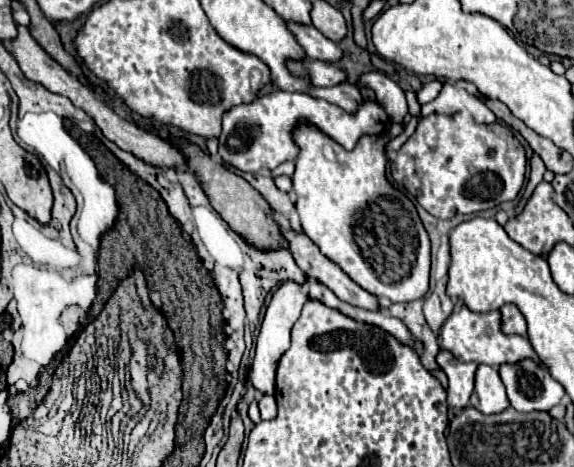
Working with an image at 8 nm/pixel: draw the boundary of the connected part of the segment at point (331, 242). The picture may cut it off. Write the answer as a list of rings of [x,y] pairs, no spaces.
[[[295,128],[295,144],[301,150],[295,160],[293,174],[293,192],[297,196],[295,208],[305,234],[331,262],[335,262],[347,276],[351,276],[351,280],[355,280],[361,288],[375,294],[377,298],[387,298],[391,302],[411,302],[427,294],[431,252],[427,232],[417,216],[413,202],[387,182],[387,156],[383,146],[389,138],[389,134],[363,136],[355,150],[347,152],[331,138],[323,136],[317,128]]]

